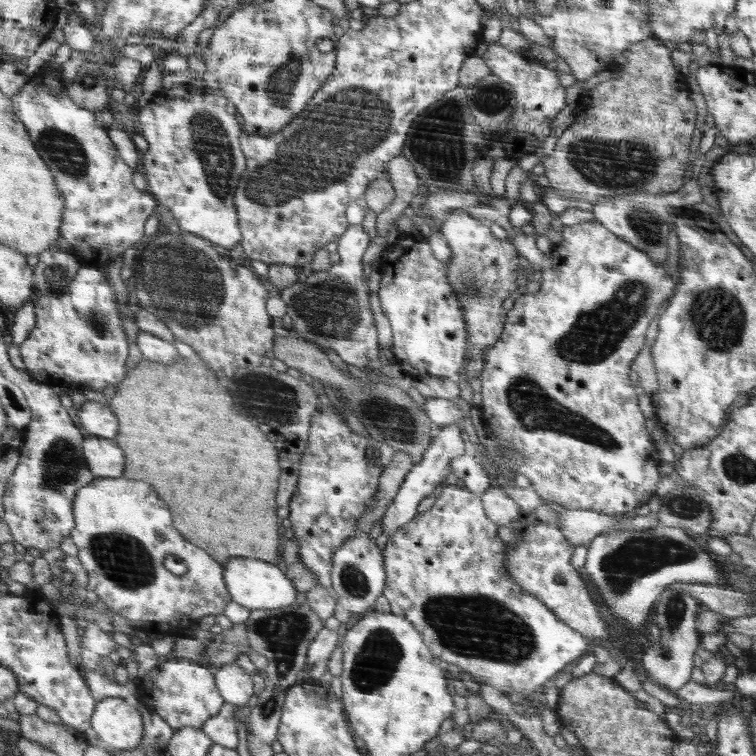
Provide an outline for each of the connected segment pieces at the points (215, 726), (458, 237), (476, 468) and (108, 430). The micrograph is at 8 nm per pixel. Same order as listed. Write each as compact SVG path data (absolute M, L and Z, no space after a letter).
M227 703L211 720L204 724L201 731L216 744L236 749L238 746L238 728L236 712L240 706Z
M451 209L448 216L443 216L441 226L437 233L446 239L452 250L452 257L446 268L446 278L463 304L468 334L472 334L471 340L468 341L468 365L464 367L464 376L470 381L480 376L486 368L484 352L491 349L502 336L502 328L507 322L502 302L510 296L510 292L518 288L516 280L520 276L520 262L512 241L507 238L495 238L489 223L469 215L466 210Z
M463 455L451 462L451 472L454 476L462 479L467 490L476 494L483 494L491 488L490 479L476 456Z
M87 401L78 412L82 429L88 435L100 434L100 437L116 438L120 434L120 420L116 418L116 412L110 406L102 406L102 402Z

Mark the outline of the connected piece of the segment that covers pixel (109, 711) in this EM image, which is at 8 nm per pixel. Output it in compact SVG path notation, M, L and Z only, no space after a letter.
M105 698L96 707L93 728L104 745L114 745L117 749L135 749L140 746L144 736L140 714L125 698Z

